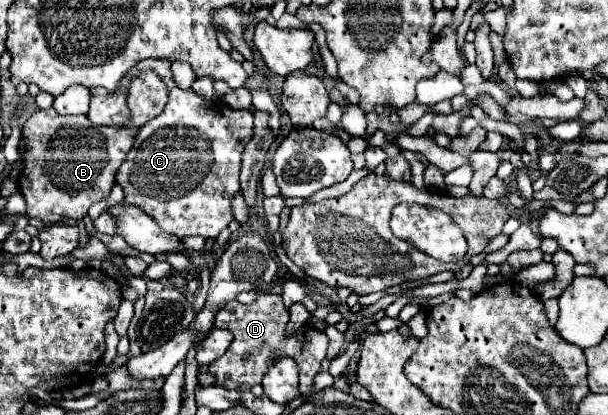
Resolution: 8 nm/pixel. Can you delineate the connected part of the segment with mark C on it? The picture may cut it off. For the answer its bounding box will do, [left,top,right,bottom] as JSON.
[117,85,253,239]

